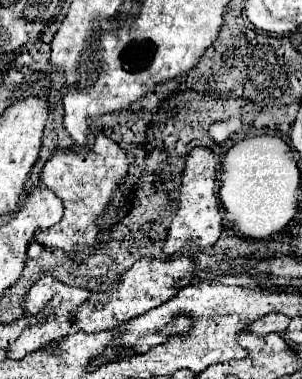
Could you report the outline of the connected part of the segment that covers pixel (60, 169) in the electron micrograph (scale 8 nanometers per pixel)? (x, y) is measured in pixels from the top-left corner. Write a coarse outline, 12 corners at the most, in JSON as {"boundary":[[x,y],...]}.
{"boundary":[[95,133],[85,155],[55,151],[41,181],[63,199],[45,249],[97,241],[95,219],[127,175],[127,155]]}

